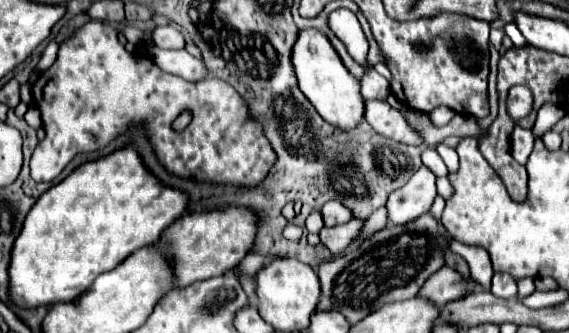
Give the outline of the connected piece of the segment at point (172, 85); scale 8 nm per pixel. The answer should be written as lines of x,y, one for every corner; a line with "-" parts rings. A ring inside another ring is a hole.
89,20
85,22
69,40
61,42
57,62
41,74
33,84
33,100
41,110
45,140
37,144
31,156
31,178
35,182
51,182
61,174
61,170
77,156
79,152
93,152
107,146
117,134
125,132
129,124
147,122
153,148
161,164
171,172
183,178
191,174
199,180
209,182
235,182
237,186
255,186
263,182
269,168
273,166
273,148
263,136
263,130
245,114
243,98
233,92
233,86
219,82
215,78
203,78
199,82
187,82
179,76
165,74
159,70
149,56
129,54
117,40
113,24
-
181,112
191,112
191,122
185,130
175,132
171,126

